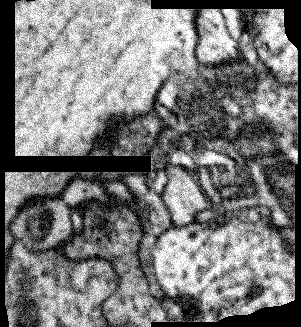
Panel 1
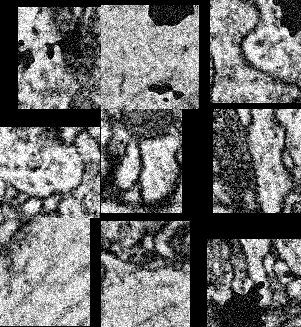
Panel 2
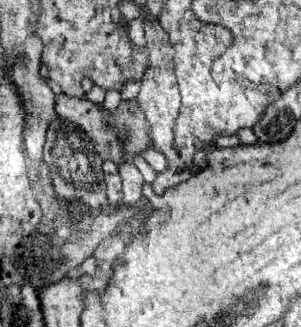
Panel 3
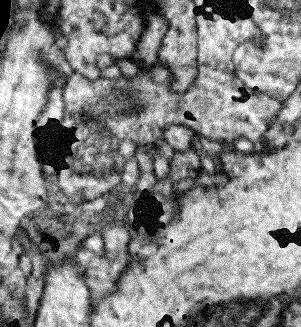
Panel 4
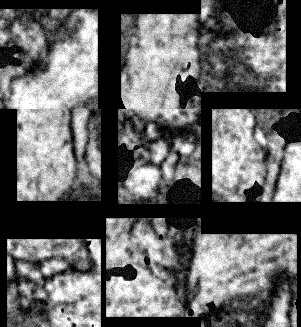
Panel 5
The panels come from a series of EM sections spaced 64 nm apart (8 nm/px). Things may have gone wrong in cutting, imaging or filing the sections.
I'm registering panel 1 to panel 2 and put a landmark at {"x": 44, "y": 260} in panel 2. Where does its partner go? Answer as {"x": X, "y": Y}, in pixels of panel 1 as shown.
{"x": 148, "y": 44}

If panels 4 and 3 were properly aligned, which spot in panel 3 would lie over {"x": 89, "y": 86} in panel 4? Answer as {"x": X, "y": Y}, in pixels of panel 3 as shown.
{"x": 73, "y": 104}

